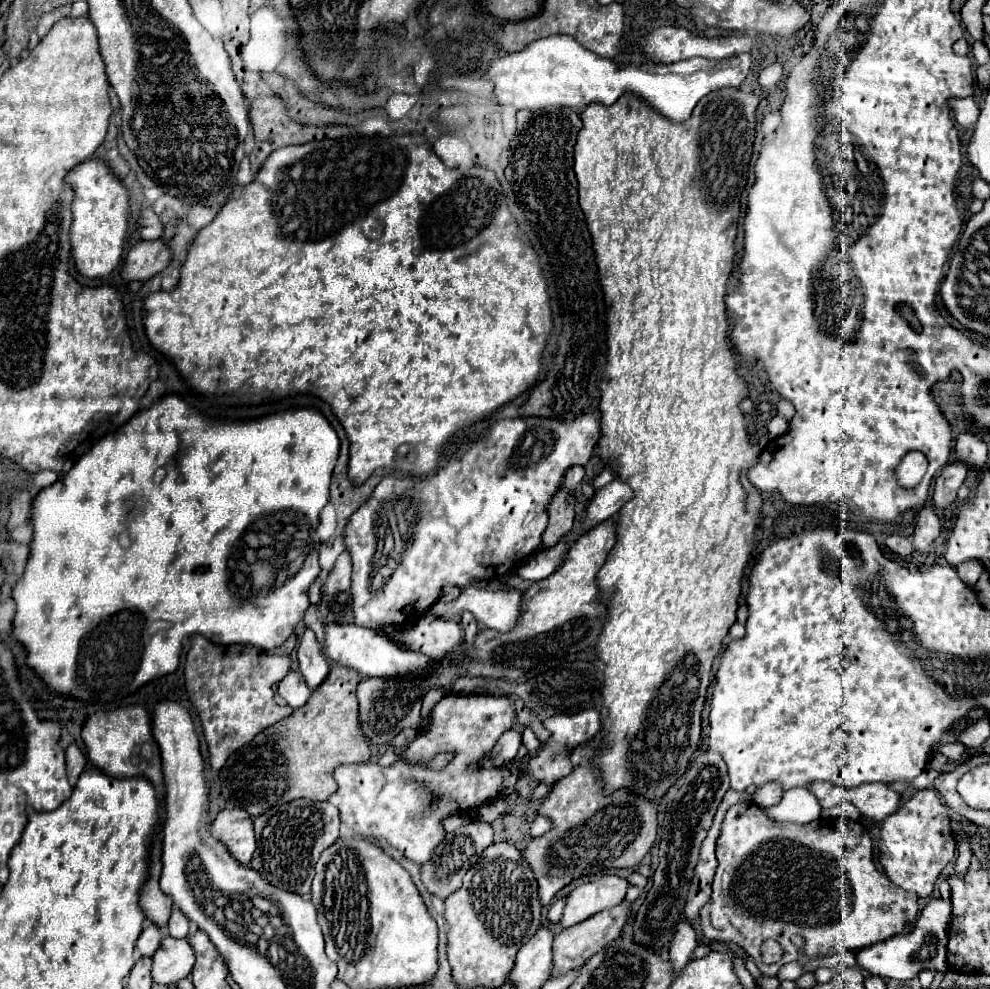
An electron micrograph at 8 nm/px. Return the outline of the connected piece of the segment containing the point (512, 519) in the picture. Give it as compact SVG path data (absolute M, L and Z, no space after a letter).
M589 410L583 412L581 416L577 416L573 422L559 422L555 418L541 418L541 416L531 416L531 418L503 418L497 420L489 432L485 432L485 436L477 438L477 440L453 440L453 444L457 446L457 454L449 456L445 460L445 466L441 466L435 474L427 474L427 476L407 476L407 478L383 478L379 482L379 486L373 490L373 496L351 516L347 530L345 530L345 546L351 552L353 558L353 574L351 574L351 596L353 596L353 616L355 616L355 624L371 628L375 632L385 632L385 626L407 626L413 620L417 620L419 616L427 614L427 610L439 600L439 594L443 590L443 586L447 584L455 584L459 588L465 588L467 584L471 584L473 580L491 580L491 578L499 578L503 574L507 574L511 568L515 568L523 558L535 554L541 548L541 534L547 528L547 508L551 504L553 494L561 488L563 484L563 476L567 472L567 468L575 466L575 464L587 464L593 448L597 444L601 436L601 414L599 410Z

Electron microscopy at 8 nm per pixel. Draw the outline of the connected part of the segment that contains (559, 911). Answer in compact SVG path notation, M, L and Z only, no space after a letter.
M563 897L552 905L547 916L549 923L556 924L560 921L561 916L563 914L563 910L565 908L565 904L566 897Z

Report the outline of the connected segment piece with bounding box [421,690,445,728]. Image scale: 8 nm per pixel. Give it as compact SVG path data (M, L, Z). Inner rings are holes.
M431 690L431 692L427 692L427 696L423 698L423 710L421 710L421 728L429 722L429 716L431 716L431 710L433 710L433 706L441 700L445 696L445 692L443 690Z

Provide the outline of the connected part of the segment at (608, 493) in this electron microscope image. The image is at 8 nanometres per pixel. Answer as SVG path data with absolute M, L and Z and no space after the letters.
M613 480L609 482L605 488L597 490L593 500L587 506L587 516L585 516L585 530L595 528L597 524L601 524L603 520L613 518L619 508L633 496L631 488L623 482L623 480Z

